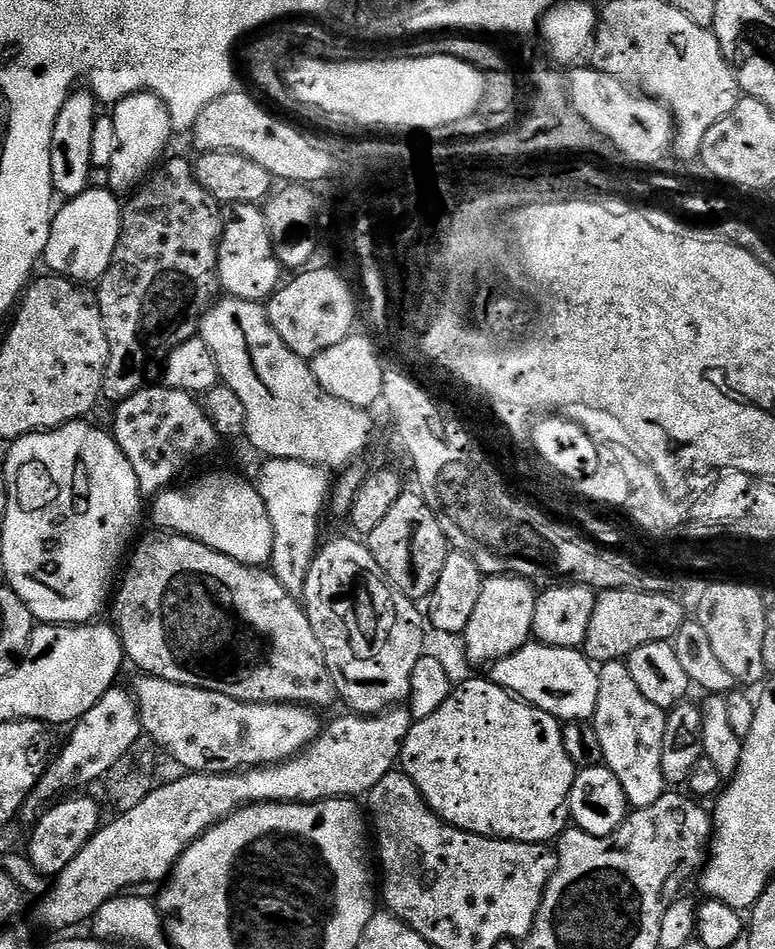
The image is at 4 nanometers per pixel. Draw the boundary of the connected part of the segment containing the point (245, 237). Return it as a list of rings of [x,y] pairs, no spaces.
[[[230,204],[223,209],[218,250],[220,288],[239,300],[267,301],[282,283],[282,266],[272,249],[260,204]]]

